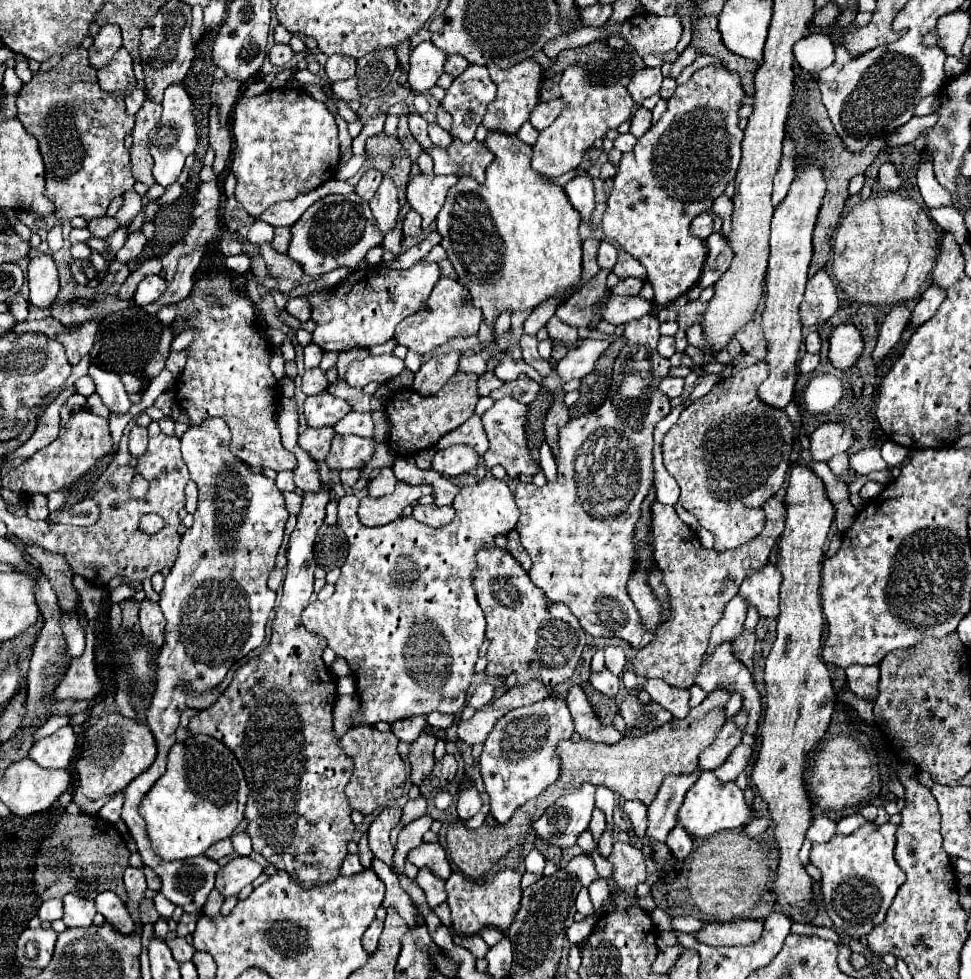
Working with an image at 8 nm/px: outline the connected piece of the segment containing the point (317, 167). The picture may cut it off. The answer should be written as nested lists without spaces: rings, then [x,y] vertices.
[[[280,87],[280,89],[270,89],[252,99],[240,97],[240,101],[234,107],[232,135],[234,135],[234,149],[232,149],[230,169],[238,179],[234,195],[252,217],[258,217],[274,203],[296,199],[298,195],[304,195],[320,187],[322,183],[330,181],[336,175],[340,161],[338,125],[334,121],[334,115],[326,109],[326,105],[322,101],[312,99],[302,89]]]

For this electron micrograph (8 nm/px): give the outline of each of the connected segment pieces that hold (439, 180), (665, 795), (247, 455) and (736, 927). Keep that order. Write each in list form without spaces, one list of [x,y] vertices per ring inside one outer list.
[[[416,175],[406,189],[406,197],[414,211],[422,215],[422,229],[428,229],[434,221],[438,211],[442,209],[448,189],[458,181],[456,175],[438,177],[438,175]]]
[[[694,771],[692,775],[680,775],[680,777],[668,775],[664,779],[656,799],[648,807],[648,831],[646,831],[648,837],[652,837],[656,841],[666,841],[668,833],[676,825],[676,815],[684,801],[684,795],[696,783],[698,775],[700,773]]]
[[[208,271],[202,275],[190,295],[182,299],[176,307],[176,319],[172,321],[174,335],[180,335],[186,329],[194,331],[192,343],[186,347],[186,367],[184,373],[176,379],[176,401],[178,405],[190,415],[190,425],[200,425],[208,417],[224,417],[232,431],[232,453],[246,461],[248,465],[260,465],[262,469],[274,469],[274,471],[292,471],[296,467],[296,459],[290,451],[284,451],[284,445],[280,443],[280,431],[276,425],[276,401],[278,397],[278,383],[268,367],[272,345],[262,337],[258,329],[258,309],[256,305],[242,295],[236,285],[232,283],[232,273],[226,271]]]
[[[750,919],[738,921],[712,921],[704,923],[696,933],[698,943],[706,943],[712,947],[736,947],[736,945],[752,945],[762,935],[762,923]]]

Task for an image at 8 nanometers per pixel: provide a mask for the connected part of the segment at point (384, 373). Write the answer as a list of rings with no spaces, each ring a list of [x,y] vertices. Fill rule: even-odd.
[[[368,355],[362,361],[354,361],[346,371],[346,383],[352,387],[364,387],[370,381],[388,381],[404,371],[404,361],[390,355]]]

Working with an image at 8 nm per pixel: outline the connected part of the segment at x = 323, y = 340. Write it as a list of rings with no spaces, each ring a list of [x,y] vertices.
[[[420,261],[410,269],[404,271],[380,271],[376,267],[370,269],[362,269],[352,273],[346,281],[340,283],[340,287],[336,291],[332,291],[330,297],[326,295],[312,295],[312,303],[314,303],[314,311],[312,311],[312,319],[318,323],[316,331],[314,331],[314,343],[322,347],[322,351],[342,351],[348,347],[374,347],[380,343],[386,343],[388,339],[394,337],[394,329],[396,325],[416,313],[428,299],[434,283],[440,279],[440,269],[436,263],[426,263]]]

